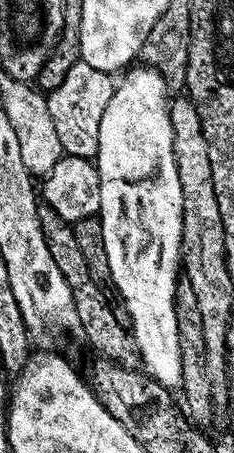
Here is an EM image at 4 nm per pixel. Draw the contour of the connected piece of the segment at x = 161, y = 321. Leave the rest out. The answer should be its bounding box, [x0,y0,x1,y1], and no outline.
[96,66,182,390]

